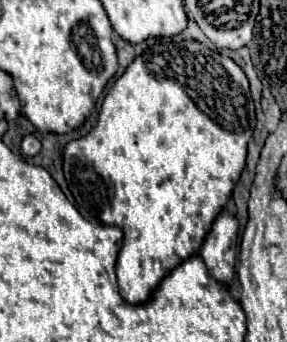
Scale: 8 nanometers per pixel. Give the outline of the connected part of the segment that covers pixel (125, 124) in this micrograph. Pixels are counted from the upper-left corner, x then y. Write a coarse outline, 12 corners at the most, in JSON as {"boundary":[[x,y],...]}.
{"boundary":[[160,40],[64,148],[146,302],[244,170],[244,70]]}

